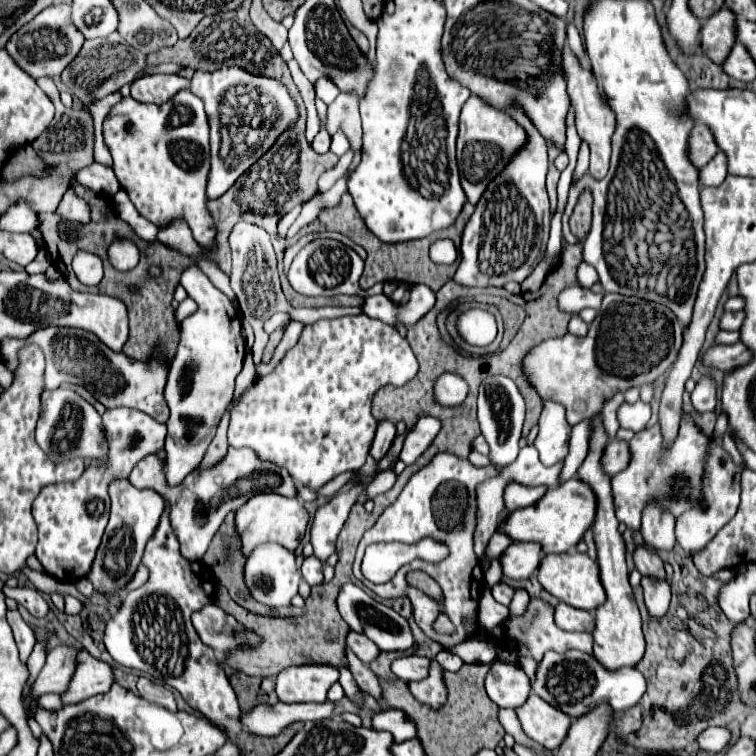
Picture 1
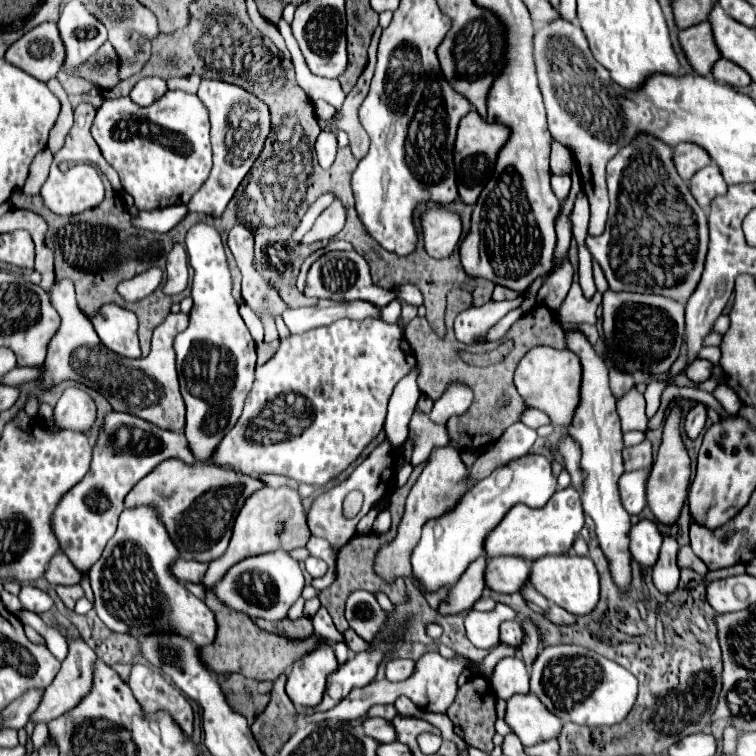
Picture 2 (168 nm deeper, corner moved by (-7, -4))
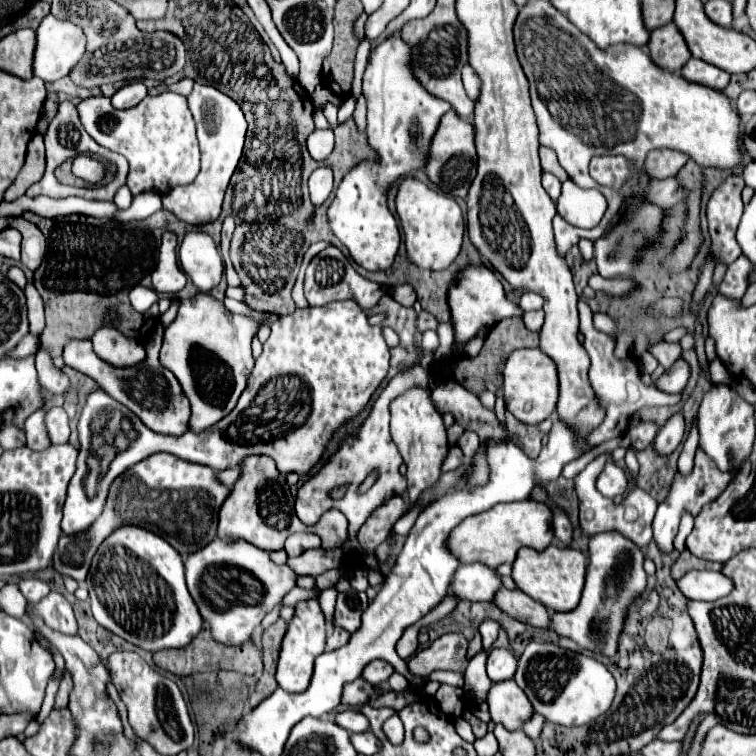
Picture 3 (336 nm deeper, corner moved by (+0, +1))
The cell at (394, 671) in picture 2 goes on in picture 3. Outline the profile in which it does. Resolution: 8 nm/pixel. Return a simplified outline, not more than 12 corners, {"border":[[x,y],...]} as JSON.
{"border":[[377,661],[365,665],[361,673],[367,683],[385,685],[393,667]]}

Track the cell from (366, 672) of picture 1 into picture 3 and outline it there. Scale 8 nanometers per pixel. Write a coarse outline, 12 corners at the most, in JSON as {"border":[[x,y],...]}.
{"border":[[397,671],[390,676],[390,690],[399,693],[409,686],[407,679]]}

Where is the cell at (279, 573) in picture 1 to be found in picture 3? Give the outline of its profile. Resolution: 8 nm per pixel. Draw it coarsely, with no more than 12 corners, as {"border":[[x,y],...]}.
{"border":[[243,539],[185,561],[221,645],[243,645],[295,587],[295,571]]}

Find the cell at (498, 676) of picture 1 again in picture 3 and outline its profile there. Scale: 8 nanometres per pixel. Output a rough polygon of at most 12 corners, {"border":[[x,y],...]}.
{"border":[[509,649],[489,651],[487,675],[491,681],[513,679],[517,659]]}

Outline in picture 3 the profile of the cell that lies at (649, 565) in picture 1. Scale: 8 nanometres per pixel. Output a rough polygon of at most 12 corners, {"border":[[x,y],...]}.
{"border":[[610,452],[573,479],[585,537],[619,531],[635,545],[653,539],[657,501],[637,485],[613,503],[596,480]]}

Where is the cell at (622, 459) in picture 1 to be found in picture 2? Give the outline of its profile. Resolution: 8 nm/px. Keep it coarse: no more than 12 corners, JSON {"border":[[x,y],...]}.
{"border":[[652,444],[624,448],[626,472],[652,464]]}

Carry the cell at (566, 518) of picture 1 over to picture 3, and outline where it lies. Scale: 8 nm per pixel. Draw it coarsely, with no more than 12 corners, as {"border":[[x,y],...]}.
{"border":[[525,499],[471,515],[449,535],[465,563],[497,569],[553,541],[551,509]]}

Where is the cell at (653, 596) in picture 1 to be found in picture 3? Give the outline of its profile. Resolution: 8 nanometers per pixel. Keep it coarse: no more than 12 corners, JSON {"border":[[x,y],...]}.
{"border":[[703,451],[693,471],[675,473],[671,491],[657,507],[653,539],[663,553],[683,513],[699,515],[731,483]]}

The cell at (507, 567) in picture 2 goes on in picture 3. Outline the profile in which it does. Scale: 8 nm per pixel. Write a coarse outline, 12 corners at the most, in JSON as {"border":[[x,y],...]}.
{"border":[[461,565],[451,595],[459,601],[491,601],[501,587],[495,569]]}

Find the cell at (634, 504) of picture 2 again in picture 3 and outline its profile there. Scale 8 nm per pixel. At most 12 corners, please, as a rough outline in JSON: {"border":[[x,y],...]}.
{"border":[[607,461],[597,477],[597,489],[613,499],[629,487],[629,475]]}

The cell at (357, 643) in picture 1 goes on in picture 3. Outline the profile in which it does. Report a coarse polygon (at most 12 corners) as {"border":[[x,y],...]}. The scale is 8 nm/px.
{"border":[[335,627],[327,637],[327,649],[343,647],[351,633]]}

